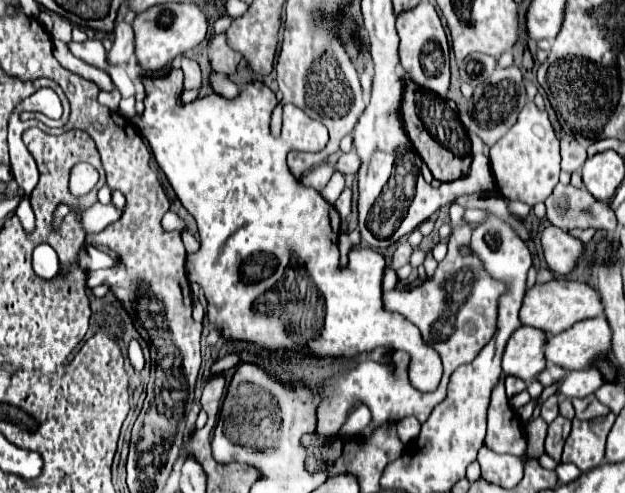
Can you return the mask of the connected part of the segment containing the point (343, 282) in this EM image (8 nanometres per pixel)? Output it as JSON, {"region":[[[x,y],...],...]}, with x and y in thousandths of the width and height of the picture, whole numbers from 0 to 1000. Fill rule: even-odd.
{"region":[[[275,140],[269,152],[259,156],[224,156],[224,160],[234,176],[234,197],[230,197],[234,221],[211,249],[224,266],[224,274],[234,278],[278,391],[317,452],[320,509],[301,521],[298,558],[301,570],[317,574],[330,598],[333,651],[342,663],[349,663],[355,680],[365,688],[400,692],[432,712],[464,708],[464,712],[499,716],[496,692],[502,688],[506,688],[502,716],[509,724],[570,720],[579,712],[592,712],[598,704],[646,708],[659,716],[659,744],[656,744],[659,781],[672,793],[694,793],[707,769],[707,728],[701,724],[701,712],[691,700],[682,700],[682,692],[675,692],[675,675],[669,675],[666,659],[650,651],[640,635],[624,635],[614,627],[611,619],[611,558],[618,542],[614,521],[598,503],[571,499],[571,505],[578,505],[579,521],[574,515],[574,523],[579,523],[578,533],[573,515],[557,517],[557,538],[544,542],[541,428],[506,383],[480,375],[474,359],[461,347],[458,335],[461,306],[480,302],[480,306],[509,308],[518,302],[525,290],[525,262],[512,245],[490,237],[490,229],[483,229],[483,221],[477,221],[474,213],[454,213],[451,274],[438,282],[432,274],[432,233],[445,205],[438,189],[422,168],[413,164],[390,172],[387,189],[374,205],[355,193],[336,193],[323,205],[317,201],[304,213],[291,213],[288,140]],[[464,521],[474,525],[467,529],[467,542],[461,542]],[[506,582],[518,602],[522,627]]]}

